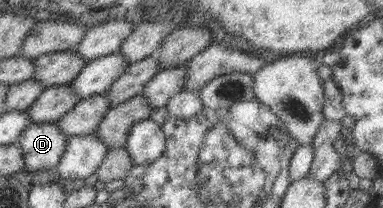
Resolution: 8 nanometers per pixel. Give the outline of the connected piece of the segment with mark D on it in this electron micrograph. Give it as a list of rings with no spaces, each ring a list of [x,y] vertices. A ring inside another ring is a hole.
[[[31,123],[18,138],[25,169],[54,172],[64,154],[67,139],[52,123]]]

